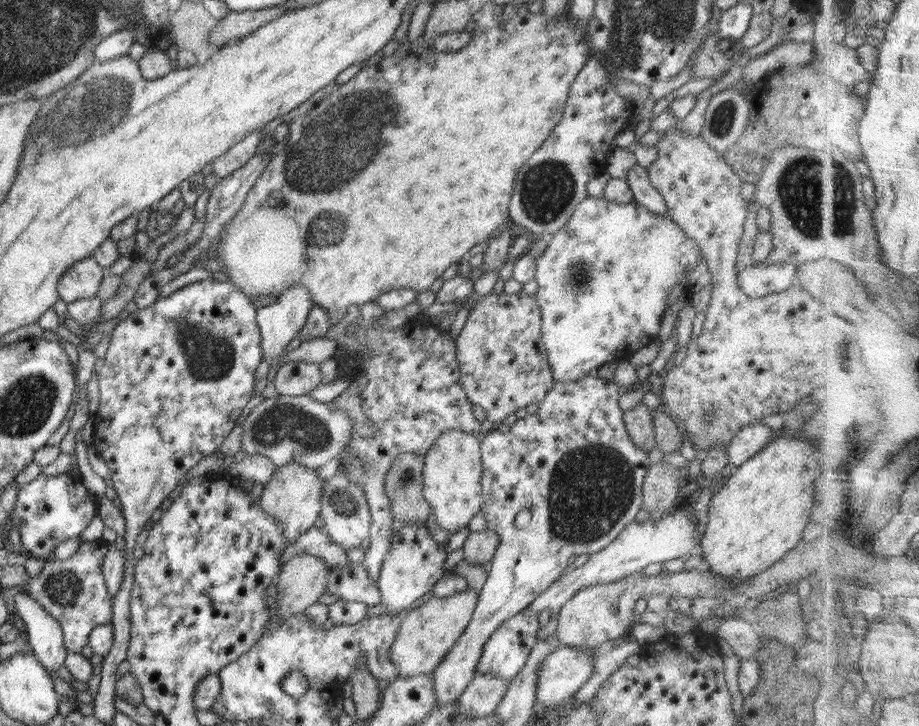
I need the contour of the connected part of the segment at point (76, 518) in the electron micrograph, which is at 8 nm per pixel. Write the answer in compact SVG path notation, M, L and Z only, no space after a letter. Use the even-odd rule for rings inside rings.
M67 472L51 474L50 476L40 473L37 478L20 486L18 500L15 501L14 510L11 514L10 526L15 526L20 533L23 542L22 551L37 558L47 559L49 554L64 540L76 538L83 533L83 530L91 523L97 514L97 501L94 495L90 494L82 485L79 472Z

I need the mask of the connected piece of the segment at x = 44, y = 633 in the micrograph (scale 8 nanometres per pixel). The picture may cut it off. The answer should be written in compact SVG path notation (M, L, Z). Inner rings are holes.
M25 593L14 594L12 600L18 616L25 622L24 629L27 630L32 654L40 664L49 672L65 666L68 650L63 643L60 623Z

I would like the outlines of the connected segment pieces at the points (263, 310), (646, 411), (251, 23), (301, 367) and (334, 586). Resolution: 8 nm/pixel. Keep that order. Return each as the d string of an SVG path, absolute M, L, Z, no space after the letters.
M292 286L292 288L284 290L276 302L264 307L257 307L256 320L261 332L261 346L265 360L271 361L286 353L286 348L304 326L313 305L314 302L304 286Z
M642 402L630 410L623 411L623 421L627 433L636 446L645 450L647 454L657 444L653 425L654 413L654 408L650 408Z
M282 5L270 8L262 7L258 10L243 10L242 12L231 11L210 31L210 41L220 46L224 43L231 44L240 37L276 20L288 11L292 10L287 10Z
M288 362L276 372L273 383L278 394L286 397L307 395L322 382L322 373L316 364Z
M325 562L328 570L326 593L340 596L342 601L361 602L367 606L380 604L382 597L379 588L372 582L363 565L351 562L349 566L329 566Z

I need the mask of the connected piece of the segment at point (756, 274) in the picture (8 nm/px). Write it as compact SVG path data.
M794 263L752 264L737 272L738 287L750 298L782 292L796 284L796 271Z

